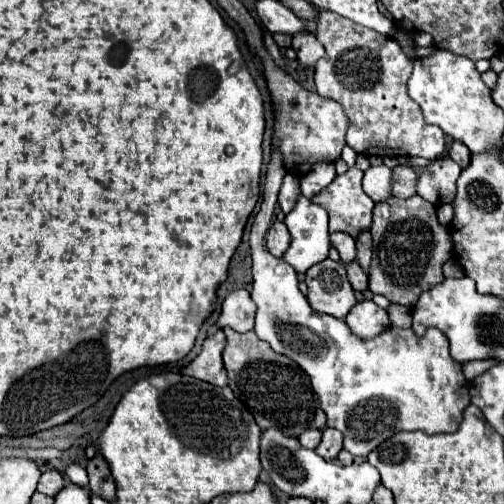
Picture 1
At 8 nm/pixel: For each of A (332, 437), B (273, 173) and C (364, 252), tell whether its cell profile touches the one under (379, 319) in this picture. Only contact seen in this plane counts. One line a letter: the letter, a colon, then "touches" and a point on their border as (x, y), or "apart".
A: apart
B: touches (361, 336)
C: apart

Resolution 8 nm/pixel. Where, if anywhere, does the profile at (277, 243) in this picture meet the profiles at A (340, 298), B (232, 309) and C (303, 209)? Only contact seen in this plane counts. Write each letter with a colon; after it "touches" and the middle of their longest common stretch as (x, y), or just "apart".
A: apart
B: apart
C: touches (290, 238)

